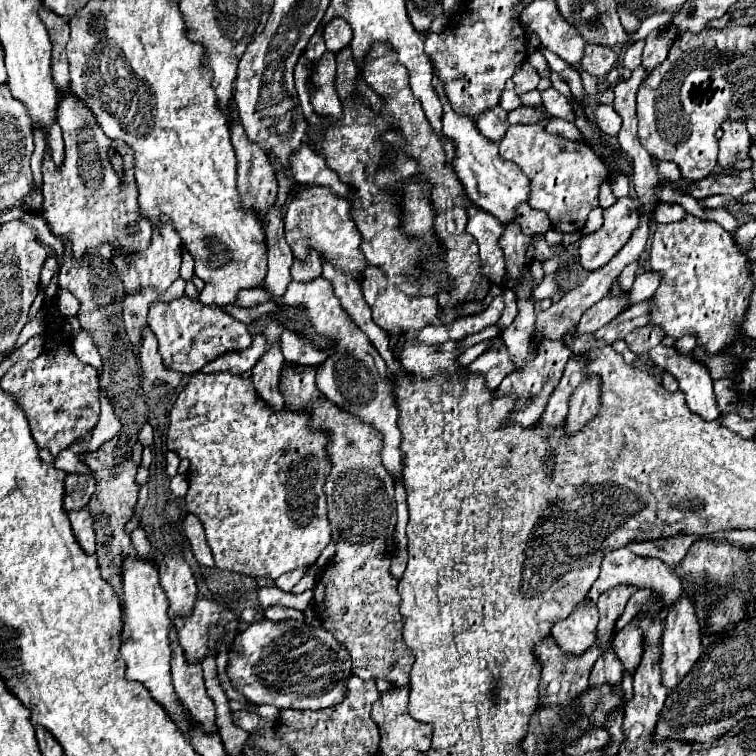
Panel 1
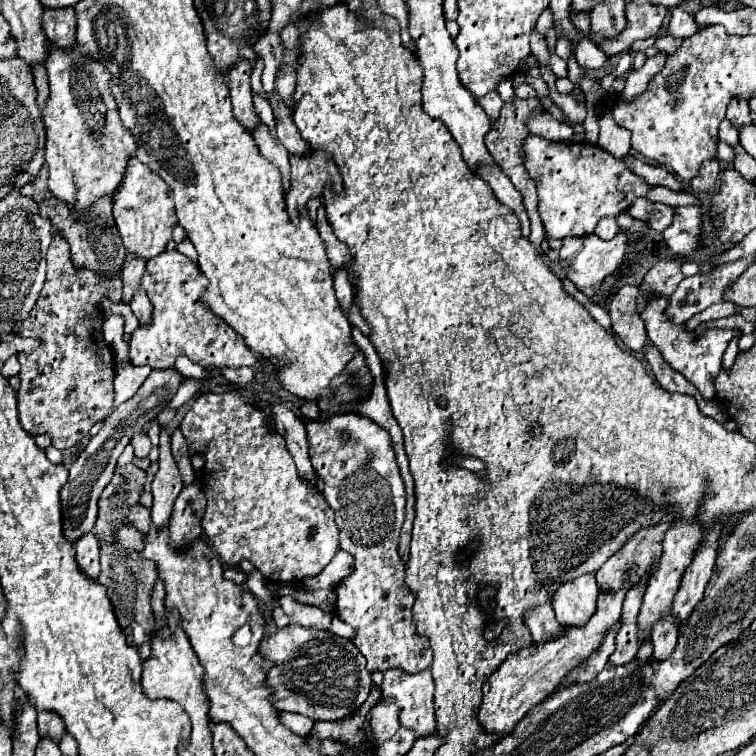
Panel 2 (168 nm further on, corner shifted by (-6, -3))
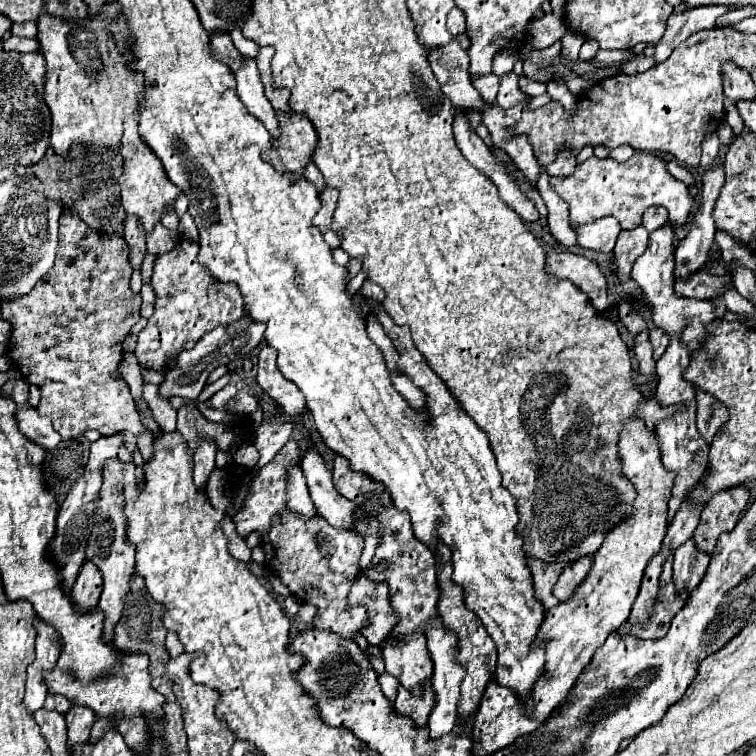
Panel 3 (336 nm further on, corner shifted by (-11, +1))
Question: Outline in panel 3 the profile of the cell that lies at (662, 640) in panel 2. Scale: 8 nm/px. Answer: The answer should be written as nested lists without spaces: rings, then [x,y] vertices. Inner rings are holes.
[[[693,537],[685,541],[677,551],[675,551],[675,563],[673,563],[673,581],[677,589],[693,589],[699,585],[711,557],[707,557],[705,551],[699,551]]]

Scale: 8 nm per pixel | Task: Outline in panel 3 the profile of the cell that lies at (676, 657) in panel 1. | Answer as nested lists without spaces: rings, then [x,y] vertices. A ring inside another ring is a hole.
[[[743,485],[719,489],[719,493],[715,493],[711,501],[707,501],[701,513],[701,521],[695,529],[693,537],[699,549],[713,555],[719,535],[731,531],[737,525],[747,503],[749,503],[749,489],[745,489]]]

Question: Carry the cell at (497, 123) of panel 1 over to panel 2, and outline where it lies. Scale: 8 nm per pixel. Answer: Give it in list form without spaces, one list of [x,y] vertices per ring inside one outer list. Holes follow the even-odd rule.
[[[488,93],[486,97],[482,97],[482,99],[478,99],[478,103],[480,103],[480,107],[486,111],[486,115],[492,119],[492,121],[496,121],[498,117],[500,117],[500,109],[502,109],[502,99],[498,97],[498,93]]]

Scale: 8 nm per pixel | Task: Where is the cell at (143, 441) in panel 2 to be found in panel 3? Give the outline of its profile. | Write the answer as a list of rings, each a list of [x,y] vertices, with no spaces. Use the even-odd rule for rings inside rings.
[[[63,213],[59,219],[59,245],[55,265],[37,281],[37,285],[13,301],[1,301],[1,317],[13,325],[7,343],[7,357],[13,367],[31,383],[41,389],[39,413],[53,419],[55,431],[63,437],[77,437],[85,429],[97,429],[101,435],[119,431],[141,433],[143,423],[135,409],[135,401],[127,385],[119,385],[115,377],[117,365],[123,359],[123,341],[131,327],[141,319],[141,295],[129,289],[131,279],[129,245],[121,235],[103,235],[83,223],[73,213]]]

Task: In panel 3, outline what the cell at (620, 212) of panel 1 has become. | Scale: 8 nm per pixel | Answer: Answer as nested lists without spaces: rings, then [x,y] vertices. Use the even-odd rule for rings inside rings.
[[[553,251],[547,255],[545,269],[555,279],[567,279],[577,289],[581,289],[597,313],[607,307],[607,279],[601,275],[599,267],[587,257],[567,251]]]

